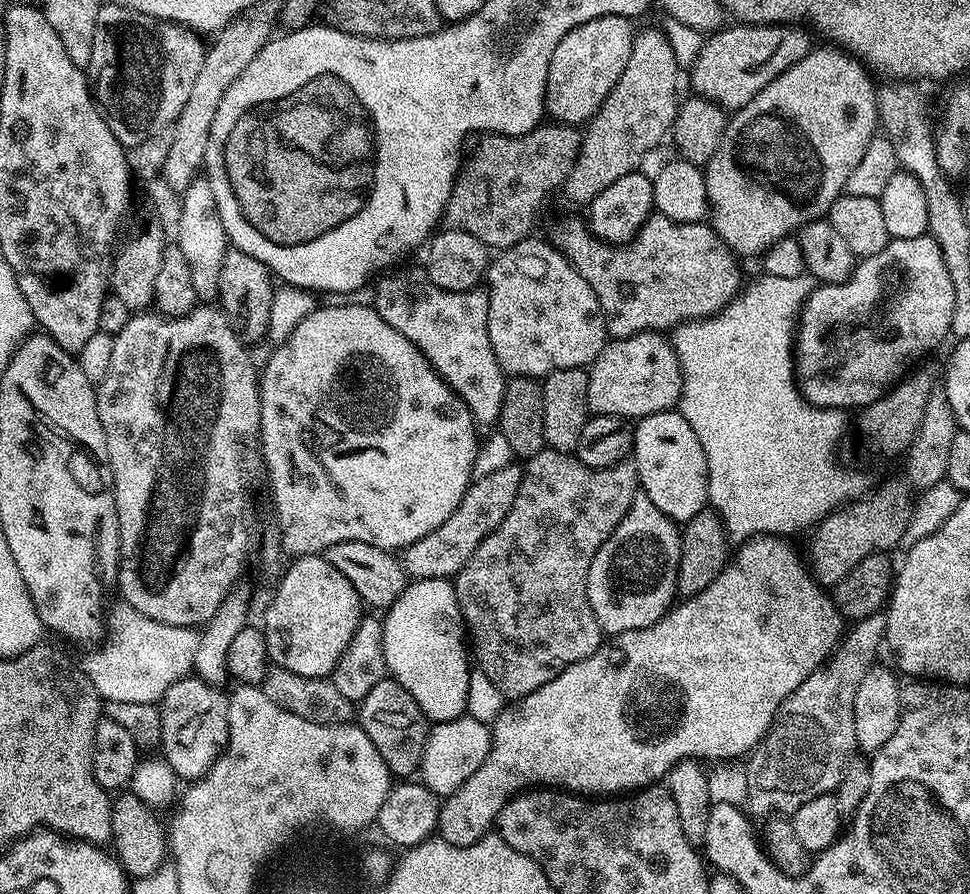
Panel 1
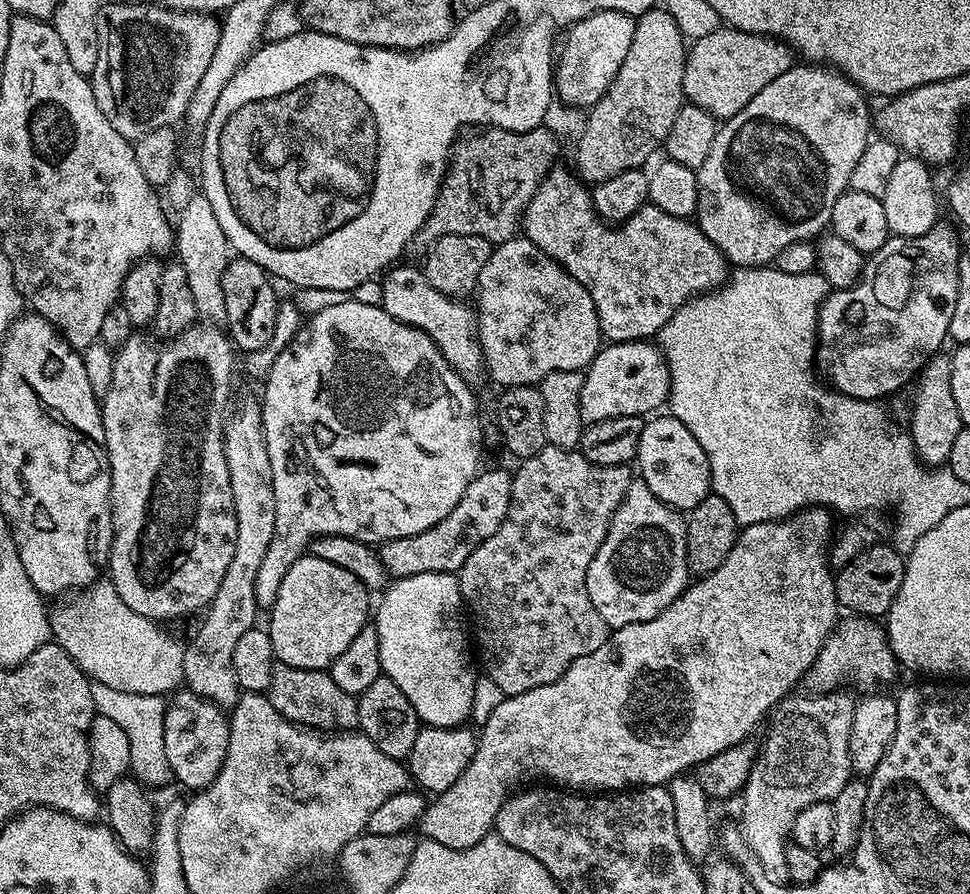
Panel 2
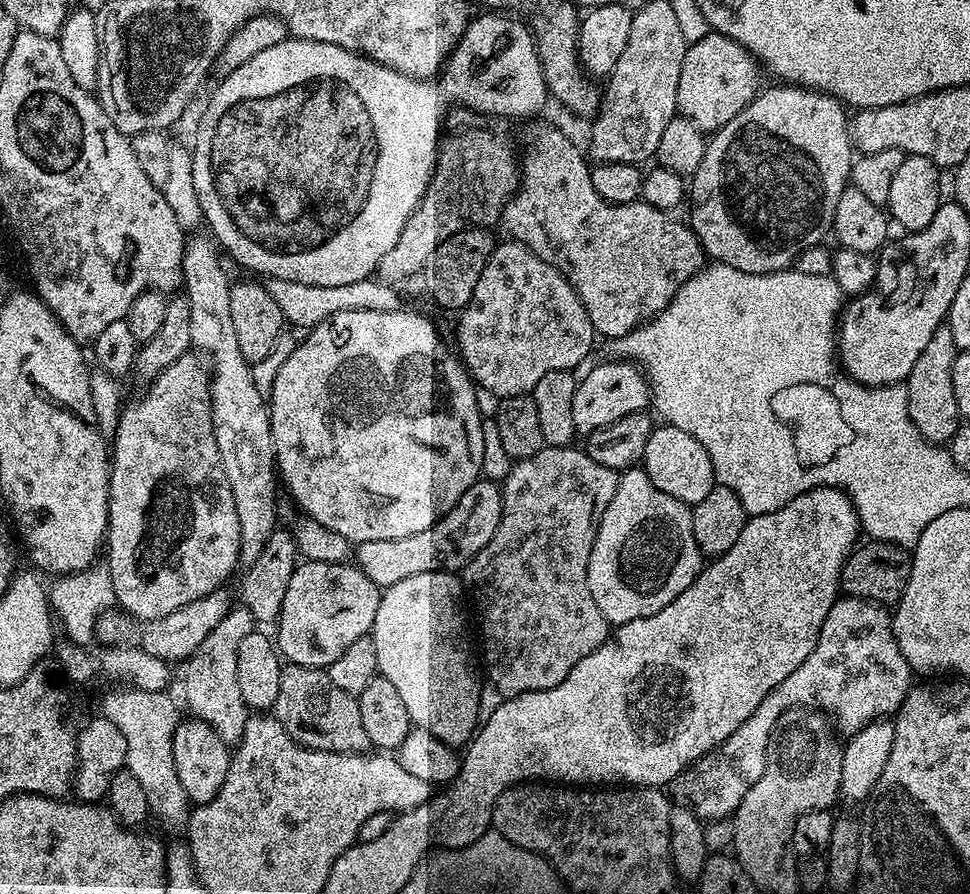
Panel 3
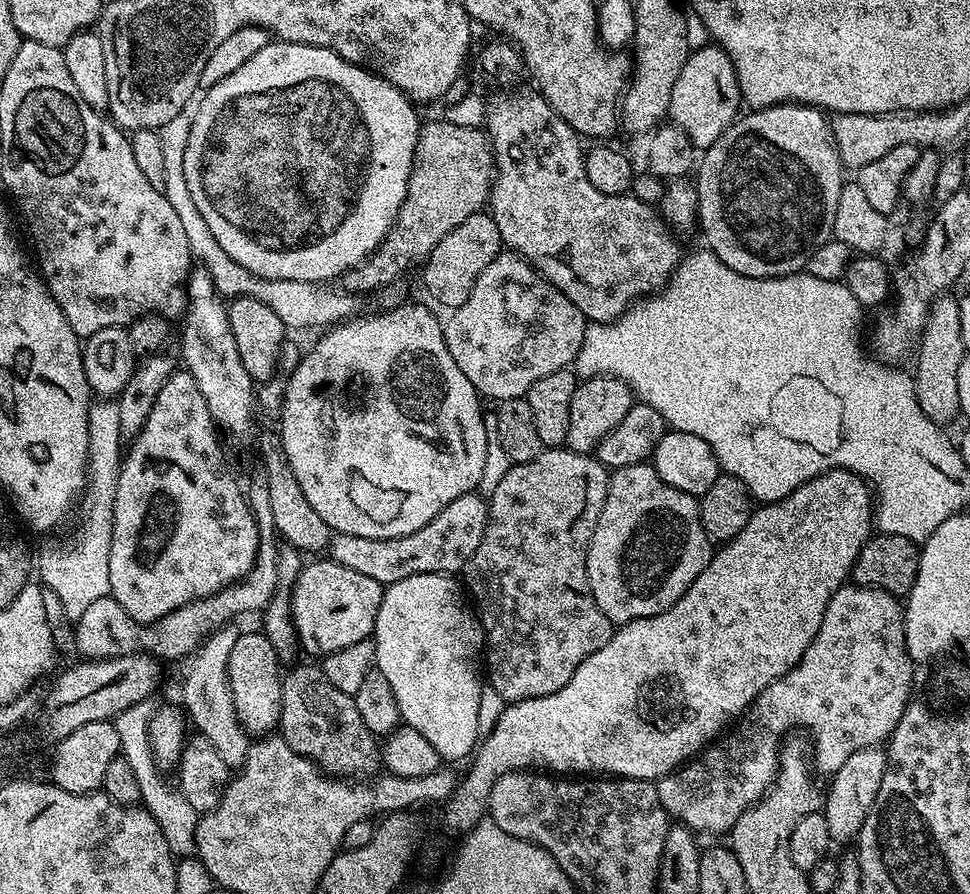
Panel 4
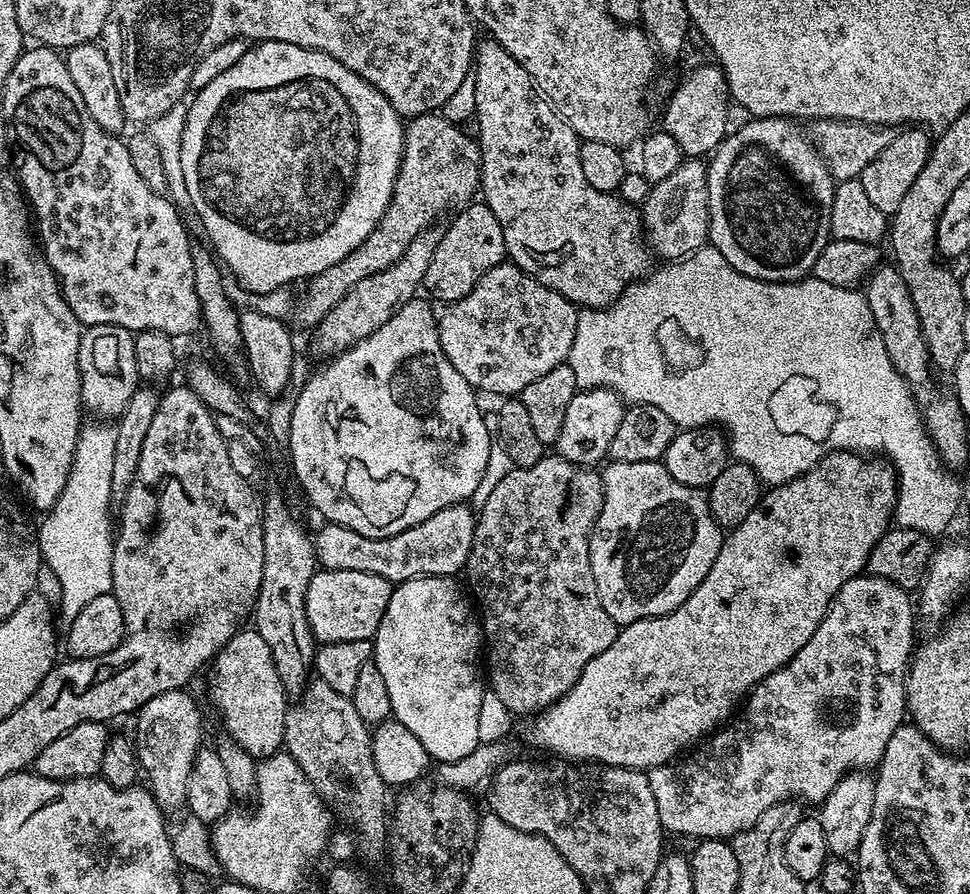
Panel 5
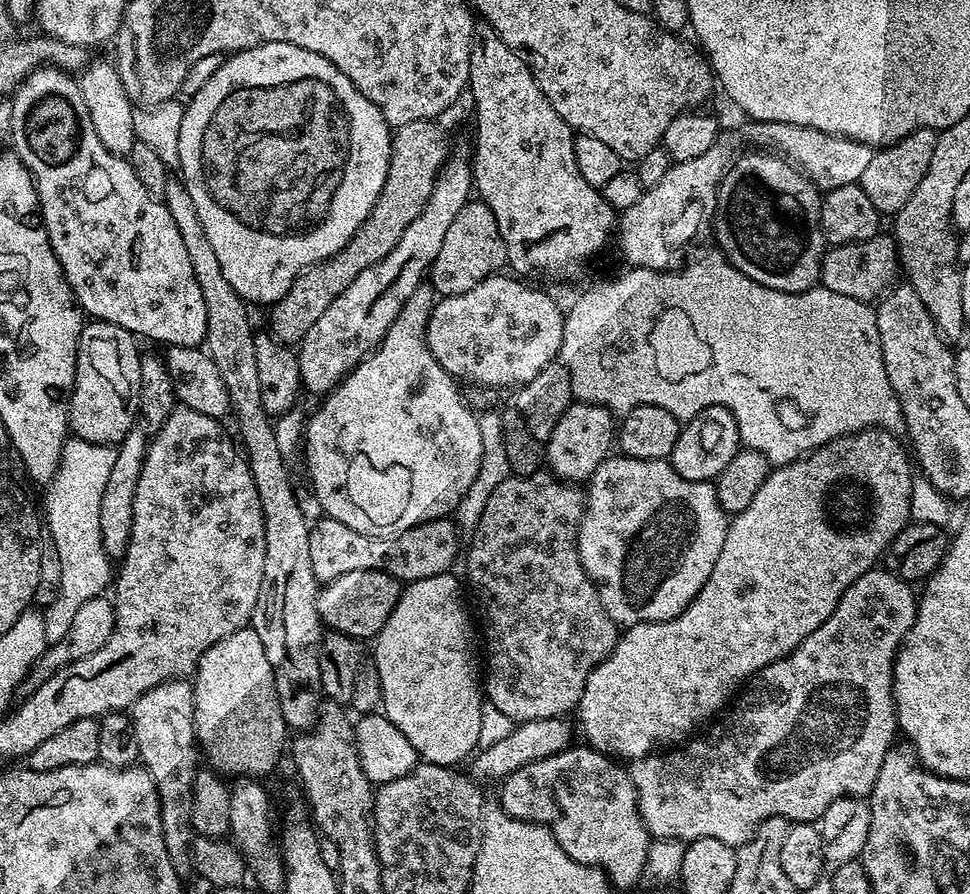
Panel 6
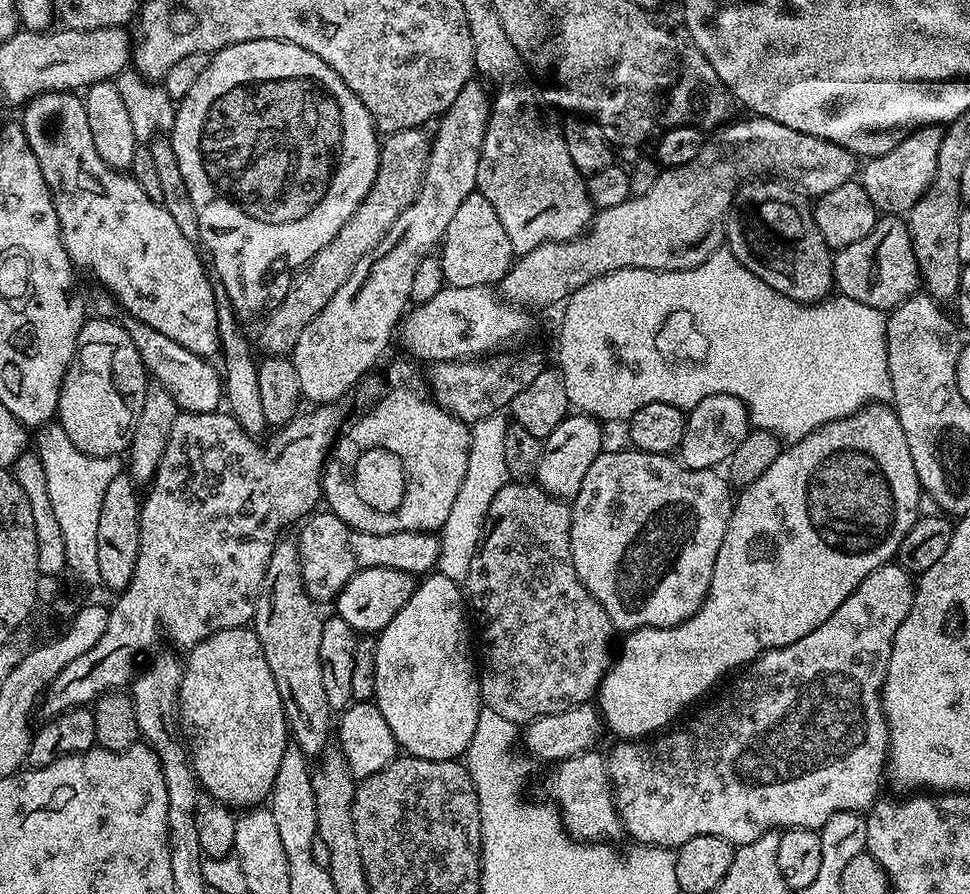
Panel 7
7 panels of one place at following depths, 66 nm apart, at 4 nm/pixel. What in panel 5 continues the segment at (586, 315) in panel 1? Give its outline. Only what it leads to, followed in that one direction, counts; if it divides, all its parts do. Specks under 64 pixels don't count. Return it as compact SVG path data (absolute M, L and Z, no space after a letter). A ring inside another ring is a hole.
M511 262L494 266L466 298L455 300L443 311L438 327L450 366L471 388L497 392L500 398L515 397L534 378L542 378L554 366L565 363L578 326L577 305Z

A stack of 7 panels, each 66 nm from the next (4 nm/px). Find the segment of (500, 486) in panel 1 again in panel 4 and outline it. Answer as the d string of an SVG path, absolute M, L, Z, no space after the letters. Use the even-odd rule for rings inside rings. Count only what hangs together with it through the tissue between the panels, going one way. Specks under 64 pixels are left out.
M473 490L454 498L450 506L438 510L422 530L398 538L358 538L358 534L333 535L330 559L366 574L374 582L390 585L402 582L402 578L414 578L414 574L460 574L468 565L468 559L478 550L482 534L488 525L488 502L479 491Z

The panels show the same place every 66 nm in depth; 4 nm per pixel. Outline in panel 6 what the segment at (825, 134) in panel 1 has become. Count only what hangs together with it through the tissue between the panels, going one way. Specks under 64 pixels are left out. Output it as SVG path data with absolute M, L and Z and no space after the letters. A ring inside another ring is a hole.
M748 150L745 152L748 152L745 156L737 155L731 161L728 171L720 179L720 189L716 192L714 240L715 243L720 243L719 251L735 268L742 270L742 274L754 278L754 282L762 282L762 286L770 286L774 290L782 290L783 292L805 292L817 287L820 284L820 264L824 261L826 251L824 233L820 231L820 201L822 199L820 189L814 186L814 182L810 182L810 178L804 175L797 165L783 155L773 154L768 150Z

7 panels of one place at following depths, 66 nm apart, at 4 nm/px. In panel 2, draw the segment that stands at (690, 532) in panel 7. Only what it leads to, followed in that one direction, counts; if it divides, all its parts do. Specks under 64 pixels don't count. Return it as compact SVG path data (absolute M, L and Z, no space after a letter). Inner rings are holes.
M633 479L586 574L590 602L609 629L646 622L684 593L690 583L687 529L685 517L677 509L659 500L643 480Z

